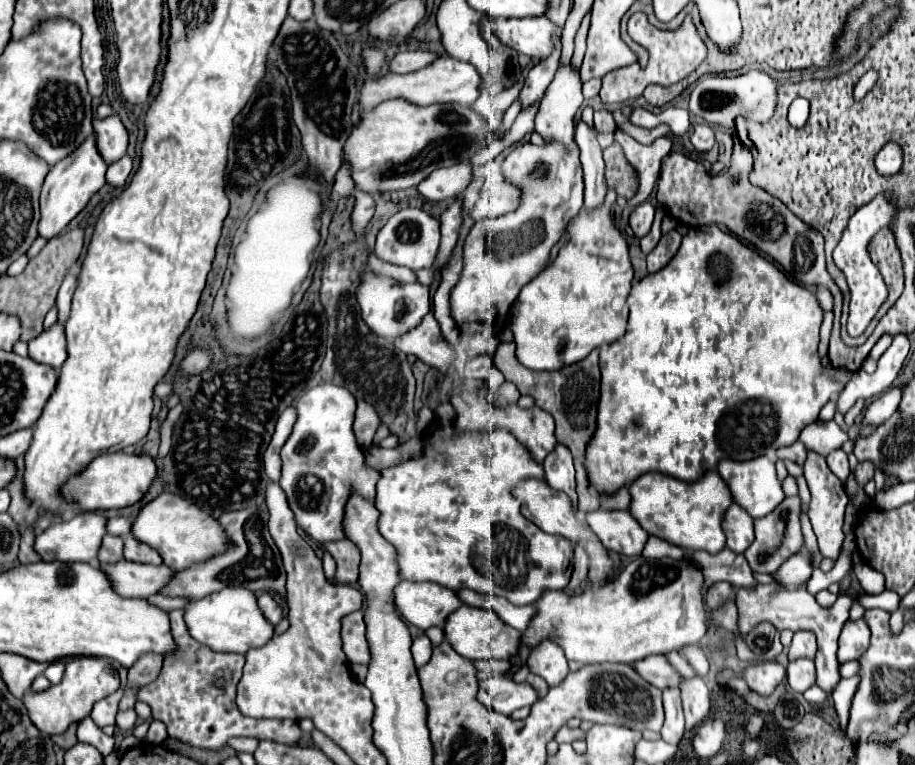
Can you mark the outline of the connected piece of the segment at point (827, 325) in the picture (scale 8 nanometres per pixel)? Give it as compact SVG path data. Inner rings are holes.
M824 311L824 319L822 319L822 327L820 327L820 355L828 353L828 337L830 337L830 329L832 329L832 311Z

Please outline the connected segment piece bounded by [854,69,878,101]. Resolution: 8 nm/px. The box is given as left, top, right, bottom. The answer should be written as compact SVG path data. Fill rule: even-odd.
M874 69L866 71L866 73L860 77L860 81L856 83L856 87L854 87L854 99L856 99L856 101L864 99L866 93L876 85L876 81L878 81L878 71L874 71Z

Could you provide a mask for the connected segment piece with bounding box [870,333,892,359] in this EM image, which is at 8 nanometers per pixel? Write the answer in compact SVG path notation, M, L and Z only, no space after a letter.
M884 333L878 341L876 341L876 345L872 347L872 351L870 351L870 357L874 357L874 359L878 359L888 347L890 347L890 343L892 343L892 337L888 335L888 333Z

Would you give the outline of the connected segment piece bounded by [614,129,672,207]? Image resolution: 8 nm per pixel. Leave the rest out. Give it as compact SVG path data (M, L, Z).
M620 129L614 133L614 141L622 145L626 159L638 173L640 187L636 195L628 201L632 207L636 207L644 203L648 195L654 191L661 171L662 157L670 153L672 141L668 137L660 137L652 145L640 145L638 141L634 141L630 135L626 135Z

